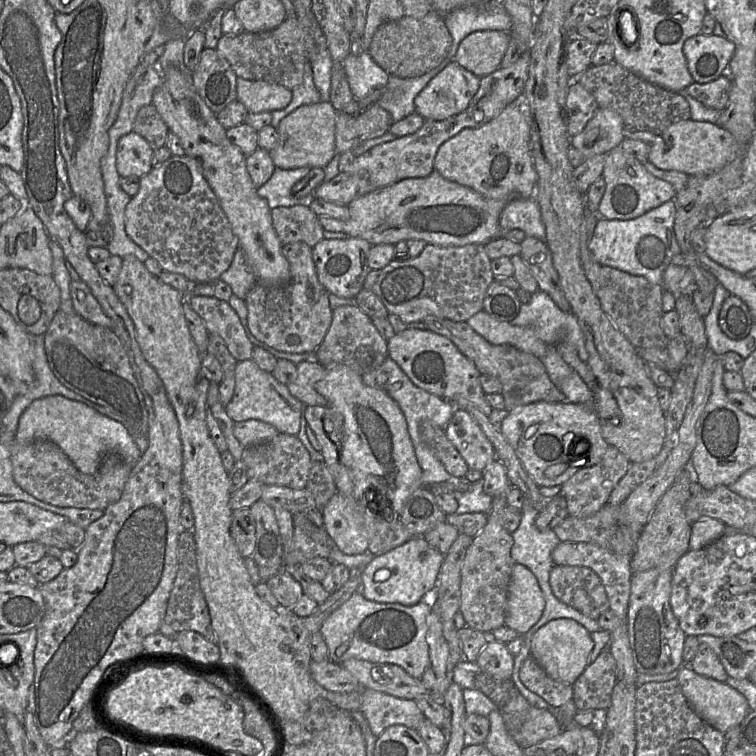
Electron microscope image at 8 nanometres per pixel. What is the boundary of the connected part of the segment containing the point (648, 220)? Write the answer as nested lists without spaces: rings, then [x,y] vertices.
[[[674,199],[629,220],[609,220],[600,217],[589,241],[589,250],[600,264],[632,275],[643,276],[663,287],[663,274],[680,248],[674,236],[676,205]]]

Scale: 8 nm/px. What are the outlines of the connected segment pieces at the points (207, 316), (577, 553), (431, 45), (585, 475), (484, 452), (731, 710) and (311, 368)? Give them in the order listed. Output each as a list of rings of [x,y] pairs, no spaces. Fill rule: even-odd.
[[[192,296],[185,301],[203,319],[209,333],[221,337],[237,362],[251,359],[254,345],[228,301],[214,296]]]
[[[560,542],[552,551],[556,566],[583,566],[593,570],[601,579],[611,610],[620,619],[626,620],[631,593],[632,556],[615,554],[596,544],[585,542]]]
[[[433,10],[423,17],[407,16],[385,22],[373,35],[369,55],[391,76],[413,78],[425,74],[442,63],[452,44],[444,15]]]
[[[609,445],[600,462],[576,472],[561,486],[559,493],[559,496],[564,497],[566,500],[569,516],[588,517],[604,507],[608,503],[615,486],[626,474],[630,464],[631,462],[622,452]]]
[[[457,408],[445,428],[448,440],[456,447],[469,469],[483,471],[496,459],[495,449],[469,412]]]
[[[681,666],[677,680],[682,693],[693,711],[706,723],[716,730],[725,733],[728,729],[741,725],[750,708],[746,698],[726,682],[719,682],[712,678],[701,676],[690,666]]]
[[[303,361],[296,365],[296,377],[287,386],[292,396],[305,406],[328,406],[327,400],[315,389],[315,384],[324,378],[326,368],[316,361]]]

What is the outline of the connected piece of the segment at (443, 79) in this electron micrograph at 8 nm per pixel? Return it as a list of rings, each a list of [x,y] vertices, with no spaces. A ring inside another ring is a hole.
[[[451,61],[415,97],[415,113],[438,121],[459,114],[468,107],[479,85],[480,77]]]

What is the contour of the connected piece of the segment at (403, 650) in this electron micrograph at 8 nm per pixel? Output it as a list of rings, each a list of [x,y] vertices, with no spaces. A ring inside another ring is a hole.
[[[356,592],[334,610],[323,622],[320,632],[327,644],[329,660],[341,664],[350,658],[366,660],[373,663],[392,663],[403,668],[410,676],[421,679],[424,671],[430,665],[429,647],[426,641],[427,624],[426,617],[432,609],[430,599],[422,599],[412,606],[404,606],[399,603],[378,603],[366,599],[362,593]]]

